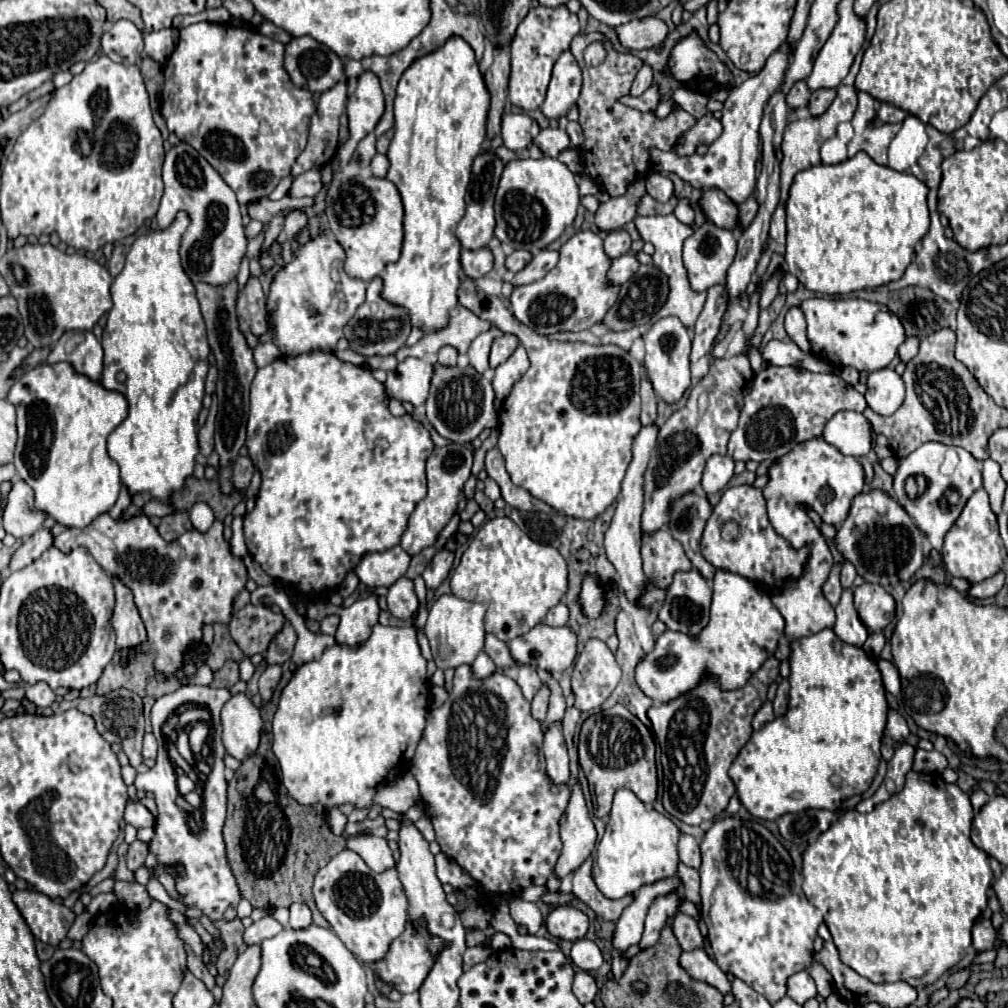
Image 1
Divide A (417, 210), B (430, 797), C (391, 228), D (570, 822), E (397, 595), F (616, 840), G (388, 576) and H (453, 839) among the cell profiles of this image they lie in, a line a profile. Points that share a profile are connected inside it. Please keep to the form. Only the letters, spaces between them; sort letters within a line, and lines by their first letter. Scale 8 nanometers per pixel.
A
B H
C
D
E
F
G

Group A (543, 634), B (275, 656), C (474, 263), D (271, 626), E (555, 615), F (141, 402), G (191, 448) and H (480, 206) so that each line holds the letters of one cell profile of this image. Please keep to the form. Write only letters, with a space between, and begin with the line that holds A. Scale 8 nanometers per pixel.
A
B
C
D
E
F G
H

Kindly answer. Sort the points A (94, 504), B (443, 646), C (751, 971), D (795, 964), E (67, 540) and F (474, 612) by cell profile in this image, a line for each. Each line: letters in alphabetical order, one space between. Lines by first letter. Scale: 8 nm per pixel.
A
B F
C D
E

